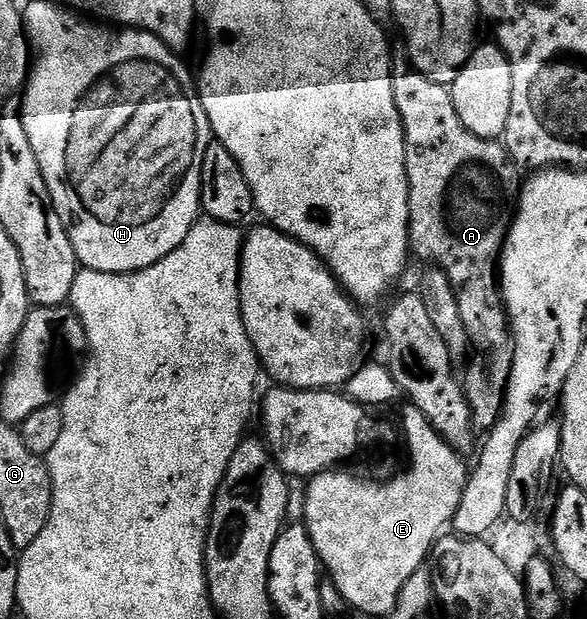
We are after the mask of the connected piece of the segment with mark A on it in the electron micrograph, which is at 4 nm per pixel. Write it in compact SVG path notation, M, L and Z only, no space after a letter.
M397 55L393 58L391 91L395 91L395 107L399 107L405 132L409 247L414 258L422 257L427 261L425 263L437 266L451 281L470 346L481 356L481 361L474 360L470 364L463 384L465 397L473 412L474 426L478 430L488 431L497 424L505 408L505 389L509 386L509 376L513 370L513 331L509 328L509 313L501 298L499 262L521 196L522 170L500 140L479 139L479 135L471 135L467 127L463 127L463 119L459 119L455 112L450 86L427 79L404 56L401 57Z

